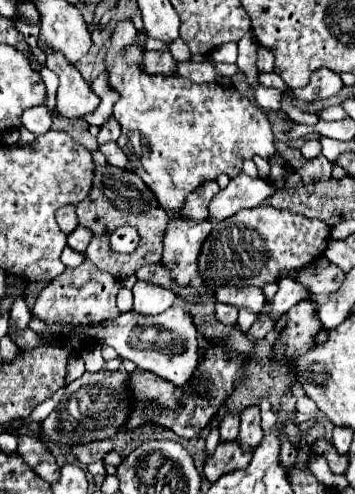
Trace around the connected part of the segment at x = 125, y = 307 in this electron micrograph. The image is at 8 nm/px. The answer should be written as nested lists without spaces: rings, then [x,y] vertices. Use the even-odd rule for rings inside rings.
[[[122,287],[118,293],[118,309],[120,311],[132,311],[132,291]]]

